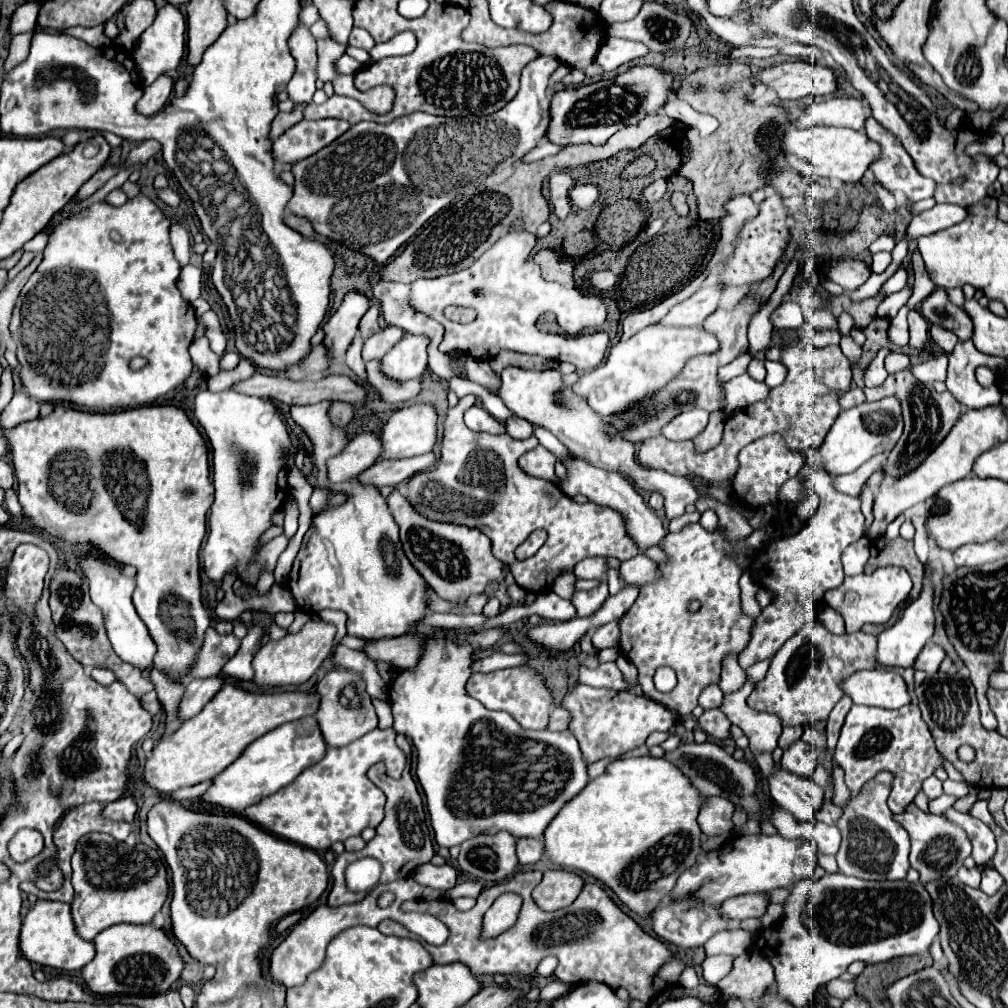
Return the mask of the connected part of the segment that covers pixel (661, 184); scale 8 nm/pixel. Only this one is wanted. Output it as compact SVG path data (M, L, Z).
M665 179L655 180L644 189L642 194L648 203L657 201L661 194L665 194Z

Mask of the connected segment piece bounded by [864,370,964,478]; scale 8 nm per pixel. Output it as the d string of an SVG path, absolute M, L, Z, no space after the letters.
M904 370L900 374L890 374L882 386L865 387L864 394L868 401L880 400L884 396L894 394L902 402L904 434L898 440L898 444L892 448L892 452L888 454L886 462L880 466L880 470L884 474L890 474L894 478L904 476L904 472L910 472L912 468L918 468L922 464L924 456L928 456L928 452L932 452L932 448L936 448L936 444L940 444L940 440L944 440L944 436L948 436L952 426L964 412L964 406L948 390L938 394L932 384L922 384L922 382L914 380L910 370Z

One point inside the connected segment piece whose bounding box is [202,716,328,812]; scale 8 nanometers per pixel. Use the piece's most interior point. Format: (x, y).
(271, 762)

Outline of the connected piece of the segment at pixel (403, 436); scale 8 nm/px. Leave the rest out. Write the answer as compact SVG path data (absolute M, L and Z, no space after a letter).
M412 404L396 410L382 428L384 458L406 458L432 452L438 442L438 410L432 404Z

